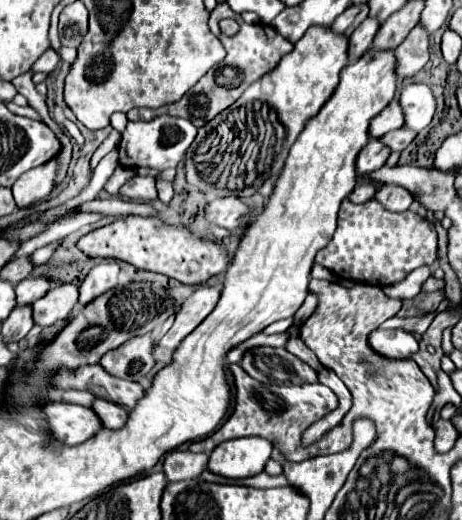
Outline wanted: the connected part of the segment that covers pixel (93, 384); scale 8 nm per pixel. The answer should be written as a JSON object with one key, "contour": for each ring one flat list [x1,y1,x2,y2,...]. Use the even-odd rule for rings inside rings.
{"contour":[[99,364,79,368,79,372,59,372,55,384,59,384,59,390,67,390,67,388,87,390,97,398,111,400,129,410,133,410,137,400,141,400,145,394,141,384,115,378,107,374]]}

